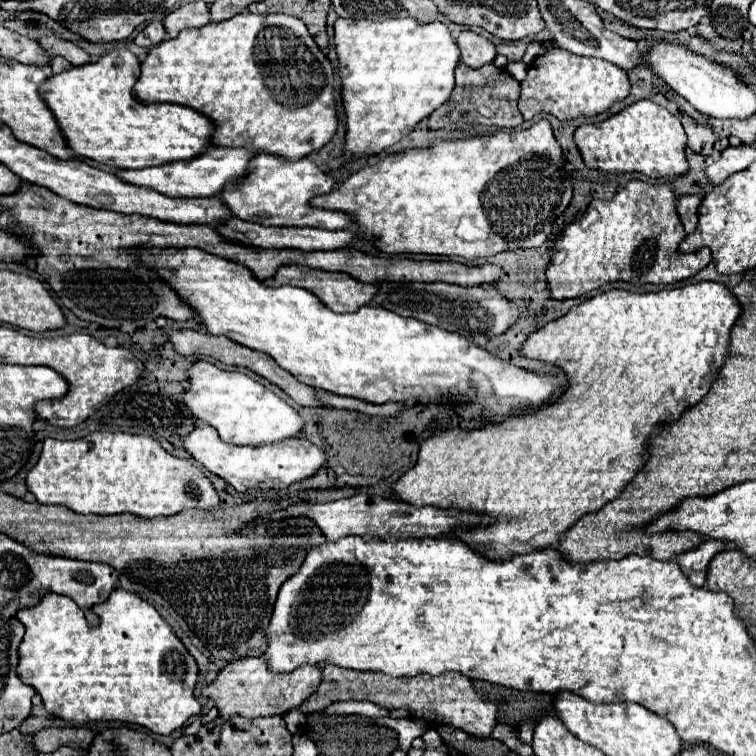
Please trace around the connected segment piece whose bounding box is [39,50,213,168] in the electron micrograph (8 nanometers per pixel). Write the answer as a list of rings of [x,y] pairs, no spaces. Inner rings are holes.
[[[113,50],[101,56],[97,62],[73,66],[71,70],[53,74],[43,82],[39,94],[47,108],[53,112],[67,146],[77,156],[91,158],[111,168],[147,168],[177,160],[191,160],[207,150],[213,134],[213,124],[195,110],[187,110],[187,106],[139,102],[133,96],[133,84],[137,82],[139,72],[139,60],[135,54],[131,54],[129,50]]]

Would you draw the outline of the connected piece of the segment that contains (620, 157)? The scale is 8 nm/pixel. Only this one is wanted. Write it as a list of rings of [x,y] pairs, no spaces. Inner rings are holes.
[[[639,100],[601,124],[585,124],[575,132],[575,144],[587,168],[607,174],[639,172],[649,178],[685,176],[689,164],[685,158],[687,134],[677,116],[651,100]]]

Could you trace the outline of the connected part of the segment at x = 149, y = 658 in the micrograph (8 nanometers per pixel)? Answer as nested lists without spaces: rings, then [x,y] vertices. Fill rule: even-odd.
[[[115,588],[113,594],[101,604],[101,624],[95,628],[89,628],[85,612],[71,598],[51,592],[45,594],[37,606],[19,610],[17,618],[25,626],[25,636],[19,644],[19,680],[39,692],[47,712],[53,716],[77,724],[101,720],[133,722],[155,734],[171,734],[173,730],[185,726],[191,716],[201,712],[201,704],[193,696],[199,676],[193,656],[173,634],[161,614],[137,594]]]

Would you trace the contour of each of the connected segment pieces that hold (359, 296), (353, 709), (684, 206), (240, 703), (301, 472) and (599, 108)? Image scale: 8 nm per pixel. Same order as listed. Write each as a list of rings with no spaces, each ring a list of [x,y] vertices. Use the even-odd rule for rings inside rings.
[[[283,266],[283,268],[279,268],[279,272],[271,280],[267,280],[267,286],[285,286],[285,284],[299,286],[299,288],[313,292],[315,296],[319,296],[319,300],[325,306],[329,306],[335,312],[357,312],[361,306],[371,304],[377,294],[377,284],[363,284],[359,280],[353,280],[347,274],[341,274],[341,272],[311,270],[311,268],[303,268],[303,266]]]
[[[337,702],[337,704],[331,704],[327,710],[327,714],[361,714],[361,716],[367,716],[367,718],[385,718],[389,716],[389,710],[385,708],[379,708],[377,704],[371,704],[371,702]]]
[[[695,194],[695,196],[681,196],[677,200],[677,212],[687,234],[691,234],[697,228],[697,208],[701,204],[701,198],[703,194]]]
[[[239,658],[229,662],[217,678],[203,688],[203,696],[211,698],[219,710],[219,716],[229,720],[233,716],[259,718],[259,716],[281,716],[293,708],[299,708],[319,686],[321,670],[317,666],[303,666],[291,674],[273,674],[267,672],[267,664],[261,658]]]
[[[207,424],[193,428],[183,438],[183,448],[199,464],[203,464],[209,472],[217,474],[227,484],[231,484],[237,492],[245,492],[245,490],[253,490],[253,488],[261,488],[261,490],[287,488],[293,482],[311,478],[325,462],[323,450],[313,446],[303,436],[293,436],[289,440],[281,440],[281,442],[275,442],[275,444],[235,446],[235,444],[227,444],[227,442],[219,440],[217,432]]]
[[[549,50],[535,58],[529,66],[527,78],[521,82],[519,110],[525,120],[537,114],[551,114],[561,122],[575,120],[579,116],[597,116],[607,112],[615,102],[629,96],[627,74],[615,64],[601,58],[575,56],[567,50]]]

